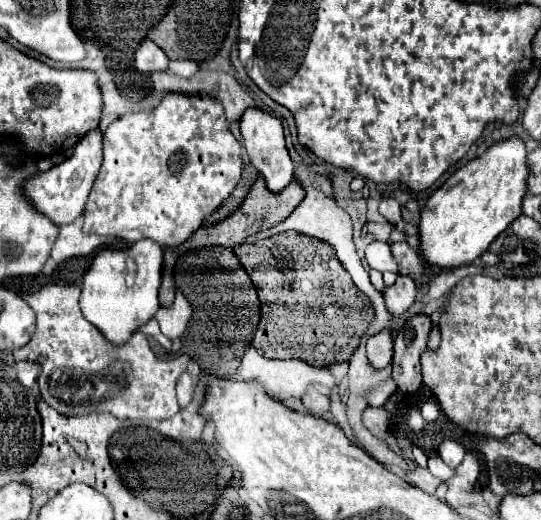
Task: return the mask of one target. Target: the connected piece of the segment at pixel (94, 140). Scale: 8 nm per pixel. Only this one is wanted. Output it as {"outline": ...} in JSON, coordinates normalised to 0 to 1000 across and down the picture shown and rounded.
{"outline":[[[174,248],[163,260],[155,260],[155,267],[148,267],[148,275],[137,283],[137,294],[118,313],[100,317],[92,329],[67,333],[48,352],[48,379],[104,433],[126,433],[155,410],[155,394],[166,375],[170,352],[185,329],[185,313],[189,313],[189,256]]]}

